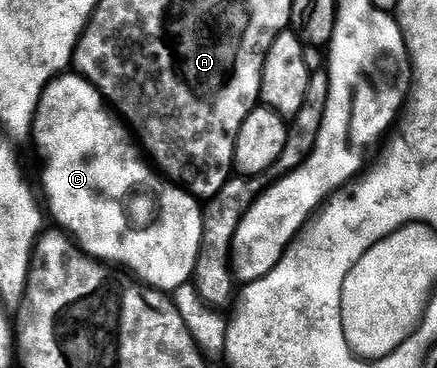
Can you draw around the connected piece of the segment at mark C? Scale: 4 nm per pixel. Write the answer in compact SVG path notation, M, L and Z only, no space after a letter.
M62 73L56 79L52 79L39 101L37 112L33 115L33 134L31 136L32 142L37 142L37 147L41 150L41 159L45 162L46 200L44 199L44 202L47 204L48 214L50 211L54 221L57 222L54 224L70 236L73 242L92 259L99 259L106 265L124 269L132 278L155 291L173 293L184 283L192 280L201 247L183 249L183 255L173 253L173 257L161 257L161 255L155 255L153 247L149 247L149 245L147 247L127 245L129 239L121 227L121 225L125 225L123 217L117 211L111 213L111 209L113 209L111 203L107 205L107 199L99 197L99 173L103 173L103 169L105 169L103 159L119 159L119 151L121 151L123 143L117 143L117 141L125 141L130 134L130 128L110 110L96 87L92 87L82 75Z

